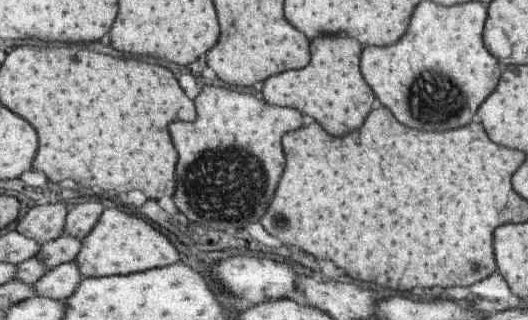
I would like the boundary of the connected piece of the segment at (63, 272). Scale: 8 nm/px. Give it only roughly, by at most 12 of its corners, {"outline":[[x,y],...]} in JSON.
{"outline":[[73,262],[47,270],[35,296],[65,300],[82,280]]}

